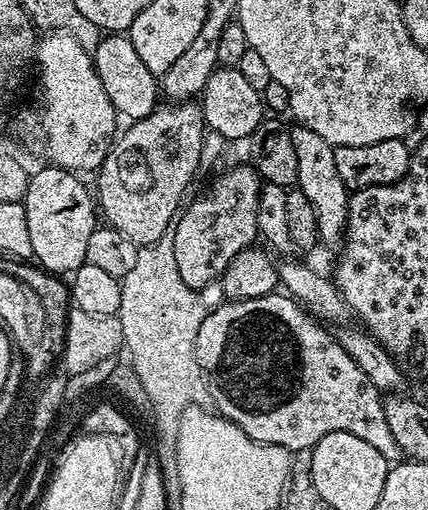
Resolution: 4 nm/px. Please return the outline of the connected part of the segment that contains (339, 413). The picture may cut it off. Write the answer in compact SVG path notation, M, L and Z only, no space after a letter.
M281 291L246 301L222 301L219 308L212 309L207 319L199 323L199 335L195 335L195 355L205 375L212 408L259 443L278 445L290 451L309 451L323 435L347 431L371 443L371 447L389 462L400 462L401 452L383 415L382 394L369 382L367 375L363 375L351 355L343 351L340 340L324 328L328 329Z

